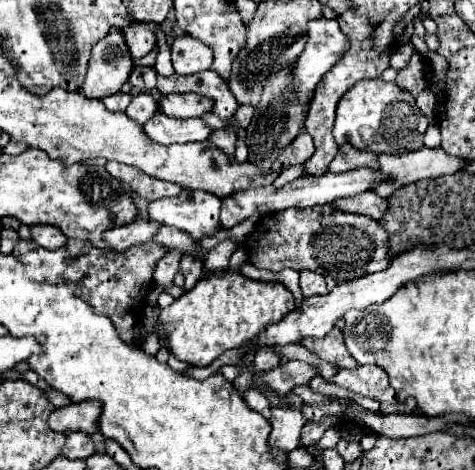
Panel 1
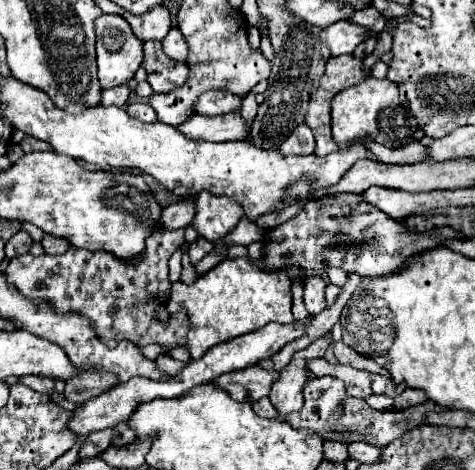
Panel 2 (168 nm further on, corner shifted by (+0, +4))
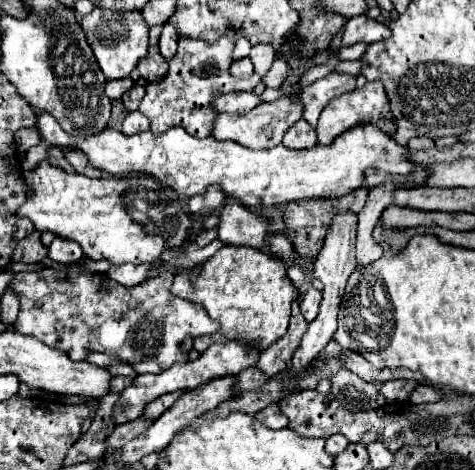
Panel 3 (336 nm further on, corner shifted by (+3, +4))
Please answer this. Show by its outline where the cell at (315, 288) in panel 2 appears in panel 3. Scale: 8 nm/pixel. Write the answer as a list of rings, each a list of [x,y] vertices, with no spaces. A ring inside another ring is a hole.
[[[313,286],[307,288],[305,294],[303,294],[303,298],[301,298],[301,314],[305,316],[307,322],[311,322],[317,316],[319,302],[321,302],[321,292],[315,290]]]

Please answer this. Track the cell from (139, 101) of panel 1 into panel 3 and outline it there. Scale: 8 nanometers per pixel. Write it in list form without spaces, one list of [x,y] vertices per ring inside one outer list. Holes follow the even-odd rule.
[[[129,112],[123,120],[123,128],[121,132],[127,132],[127,134],[133,134],[133,132],[143,132],[143,130],[149,130],[149,120],[147,116],[143,116],[141,112]]]

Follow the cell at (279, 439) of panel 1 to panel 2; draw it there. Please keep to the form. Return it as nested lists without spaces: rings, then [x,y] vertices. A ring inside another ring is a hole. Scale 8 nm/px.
[[[326,332],[324,336],[314,340],[308,348],[296,352],[290,364],[280,370],[278,378],[270,388],[270,402],[276,406],[278,418],[284,420],[286,414],[302,408],[302,390],[308,380],[306,364],[312,358],[322,358],[330,342],[332,342],[332,334]]]

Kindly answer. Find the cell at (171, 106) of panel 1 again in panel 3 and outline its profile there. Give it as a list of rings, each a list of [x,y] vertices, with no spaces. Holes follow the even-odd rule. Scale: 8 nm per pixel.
[[[229,92],[213,98],[215,112],[249,112],[259,104],[259,96],[253,92]]]

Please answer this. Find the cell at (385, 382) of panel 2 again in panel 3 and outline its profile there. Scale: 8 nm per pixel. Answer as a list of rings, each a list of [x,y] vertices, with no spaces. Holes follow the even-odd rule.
[[[391,380],[381,386],[381,394],[387,402],[403,402],[407,394],[417,386],[415,380]]]

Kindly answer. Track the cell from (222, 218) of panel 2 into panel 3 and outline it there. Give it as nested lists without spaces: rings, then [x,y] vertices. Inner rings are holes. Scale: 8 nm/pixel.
[[[227,200],[219,214],[219,240],[231,246],[251,246],[261,248],[265,244],[269,224],[265,218],[251,214],[245,206],[235,200]]]

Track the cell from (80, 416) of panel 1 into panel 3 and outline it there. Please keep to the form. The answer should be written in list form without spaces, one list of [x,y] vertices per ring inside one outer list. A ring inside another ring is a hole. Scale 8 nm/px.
[[[231,342],[231,344],[211,344],[211,348],[207,348],[195,362],[185,362],[185,364],[175,364],[169,370],[161,372],[161,374],[143,374],[133,378],[133,384],[127,386],[115,408],[113,408],[113,420],[115,424],[123,424],[123,422],[131,422],[135,418],[139,418],[145,410],[145,406],[155,400],[157,396],[175,392],[175,390],[191,390],[211,378],[219,378],[219,376],[233,376],[239,374],[243,368],[251,368],[259,362],[261,356],[261,348],[255,348],[255,344],[239,344],[239,342]]]

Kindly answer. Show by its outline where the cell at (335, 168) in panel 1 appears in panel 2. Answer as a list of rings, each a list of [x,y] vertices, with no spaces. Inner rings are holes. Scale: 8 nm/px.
[[[362,140],[362,142],[384,164],[416,164],[416,162],[424,162],[426,156],[430,154],[430,150],[420,142],[410,142],[406,144],[406,148],[386,148],[372,140]]]

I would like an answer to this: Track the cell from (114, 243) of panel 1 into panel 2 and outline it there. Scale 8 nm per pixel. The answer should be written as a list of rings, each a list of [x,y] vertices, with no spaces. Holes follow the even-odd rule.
[[[178,200],[164,208],[162,214],[162,230],[176,230],[176,228],[186,228],[192,224],[194,218],[194,202],[192,200]]]

